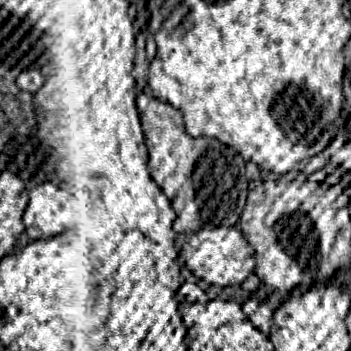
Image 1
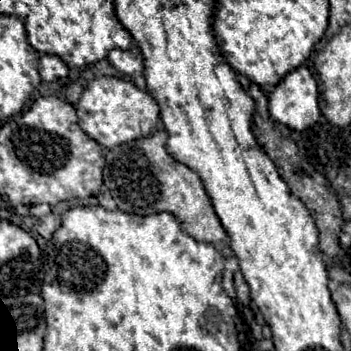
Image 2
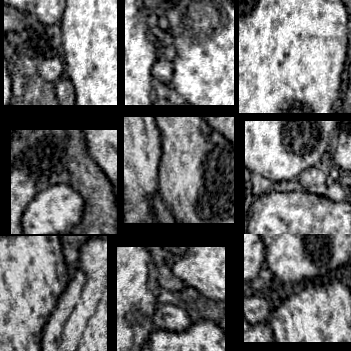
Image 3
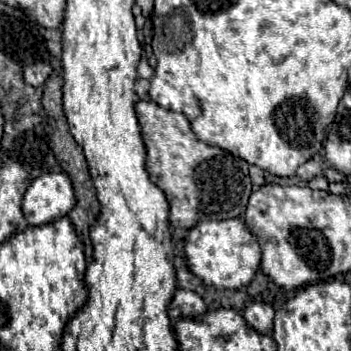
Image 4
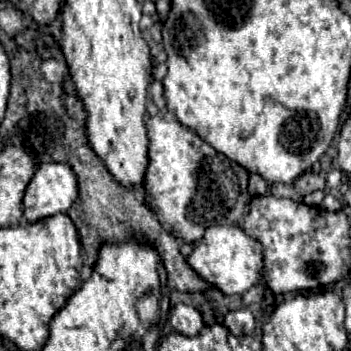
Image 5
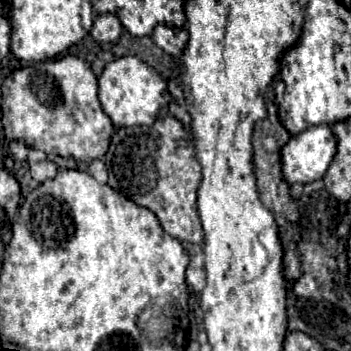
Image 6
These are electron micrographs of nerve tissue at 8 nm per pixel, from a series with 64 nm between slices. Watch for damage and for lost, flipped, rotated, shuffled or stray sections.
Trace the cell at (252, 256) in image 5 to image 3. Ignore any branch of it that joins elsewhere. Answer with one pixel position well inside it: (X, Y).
(211, 268)

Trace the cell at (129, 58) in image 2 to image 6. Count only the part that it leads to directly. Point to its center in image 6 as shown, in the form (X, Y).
(173, 40)

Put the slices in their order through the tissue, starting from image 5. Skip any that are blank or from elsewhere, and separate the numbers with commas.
5, 3, 6, 4, 1, 2

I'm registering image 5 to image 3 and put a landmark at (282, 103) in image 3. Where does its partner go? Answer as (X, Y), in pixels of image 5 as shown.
(283, 109)

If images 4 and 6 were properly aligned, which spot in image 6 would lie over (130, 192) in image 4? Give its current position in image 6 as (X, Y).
(220, 156)

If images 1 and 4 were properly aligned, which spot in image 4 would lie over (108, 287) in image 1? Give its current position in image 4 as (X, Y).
(101, 292)

